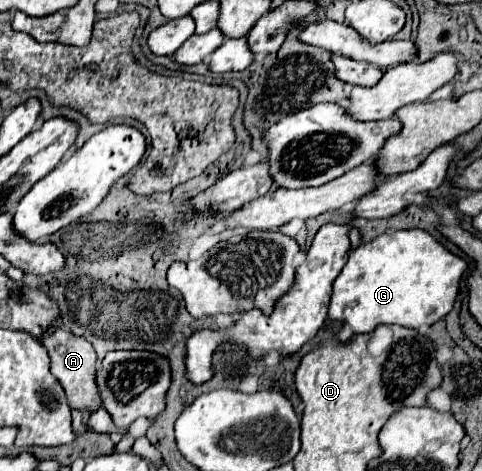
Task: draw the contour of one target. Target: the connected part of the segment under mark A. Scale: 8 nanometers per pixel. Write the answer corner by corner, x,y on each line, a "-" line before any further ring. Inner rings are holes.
58,327
52,335
46,335
46,341
42,341
42,345
50,353
52,375
62,383
66,397
68,397
68,405
72,409
86,411
86,413
94,413
98,407
102,407
98,385
96,385
98,359
96,359
92,345
82,337
74,337
72,333
66,333
62,327

